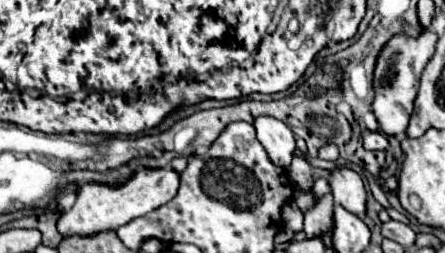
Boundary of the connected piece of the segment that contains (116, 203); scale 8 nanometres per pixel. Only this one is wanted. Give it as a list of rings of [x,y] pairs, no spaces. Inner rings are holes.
[[[170,166],[166,168],[140,168],[136,170],[124,184],[112,186],[112,184],[98,184],[98,182],[88,182],[82,184],[78,190],[76,204],[64,212],[58,220],[58,230],[60,234],[94,234],[94,232],[104,232],[110,228],[118,228],[138,216],[144,216],[162,204],[170,202],[180,186],[180,172],[172,170]]]

